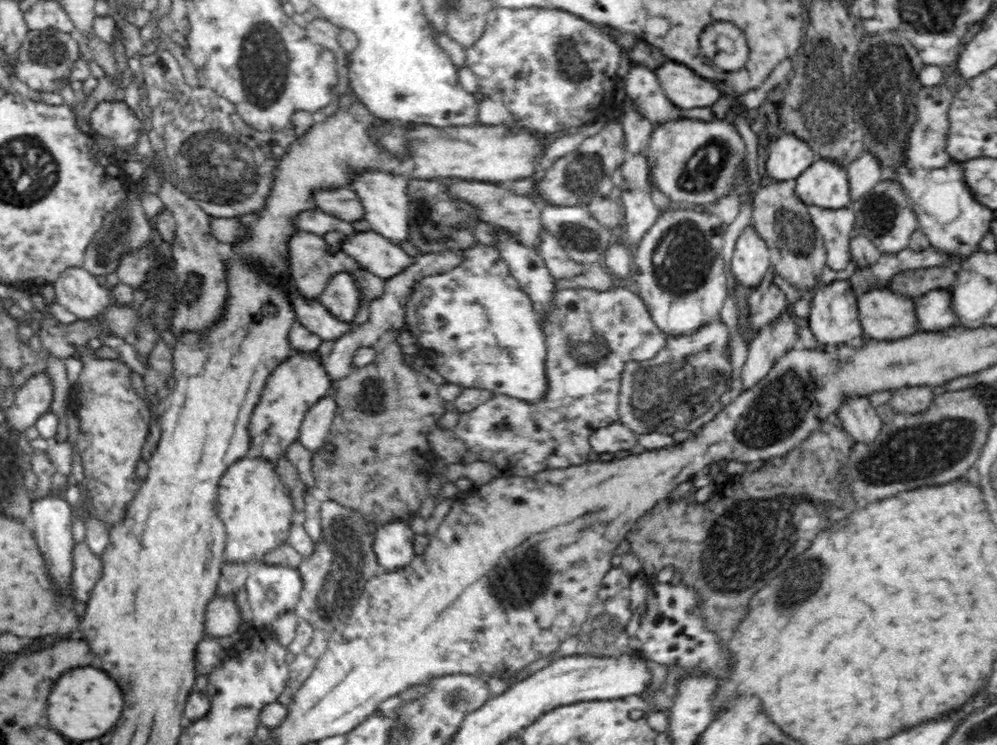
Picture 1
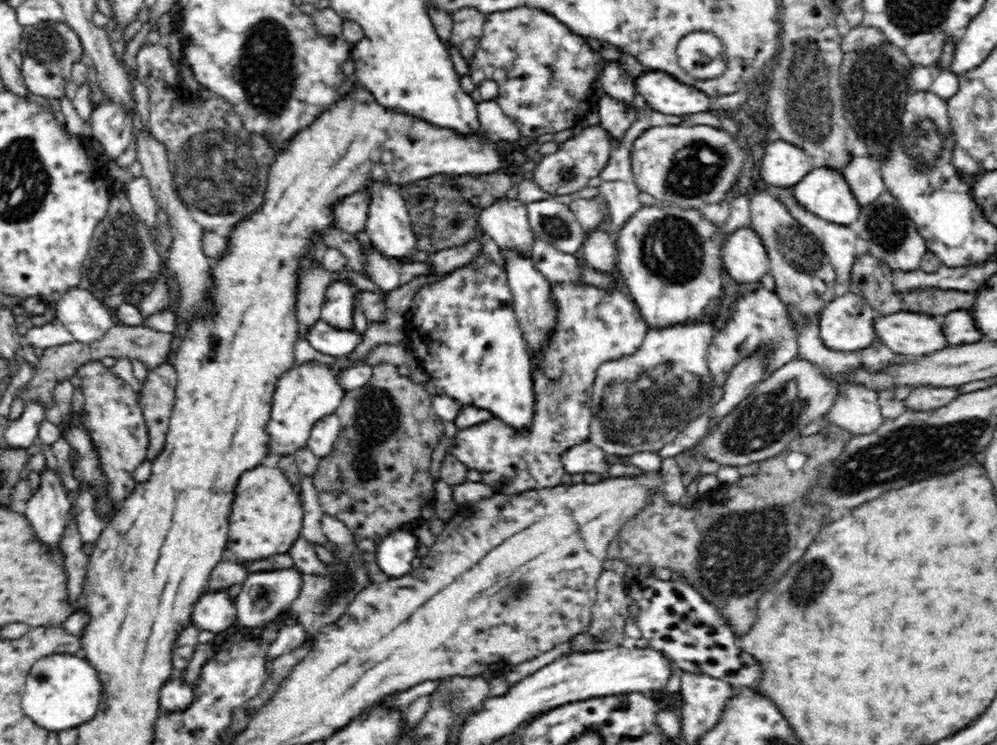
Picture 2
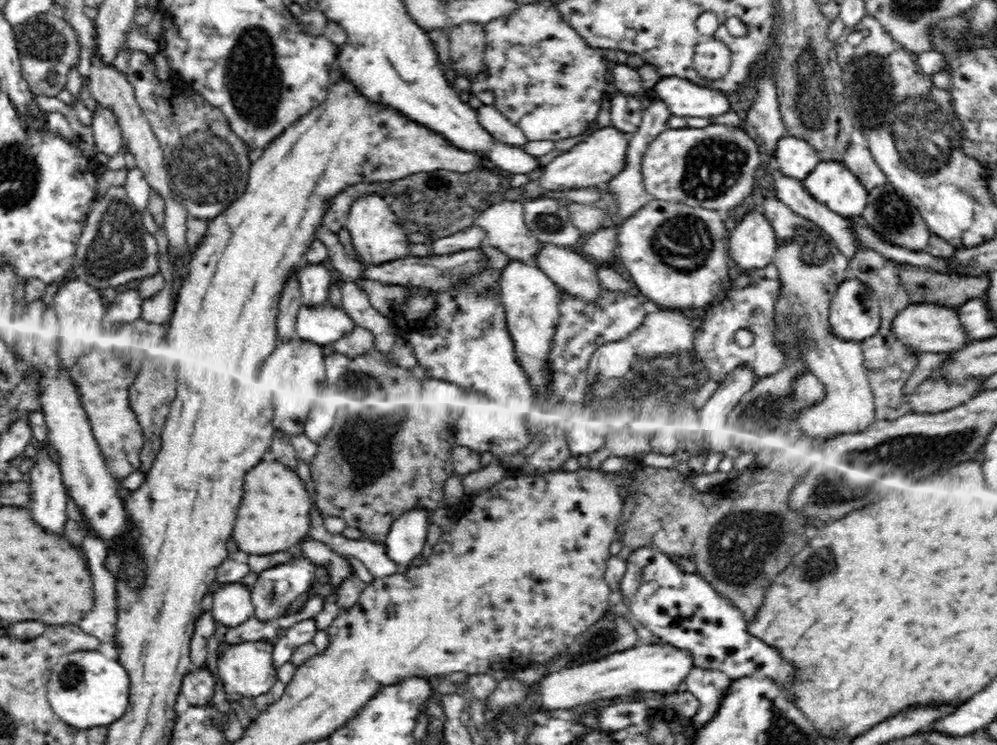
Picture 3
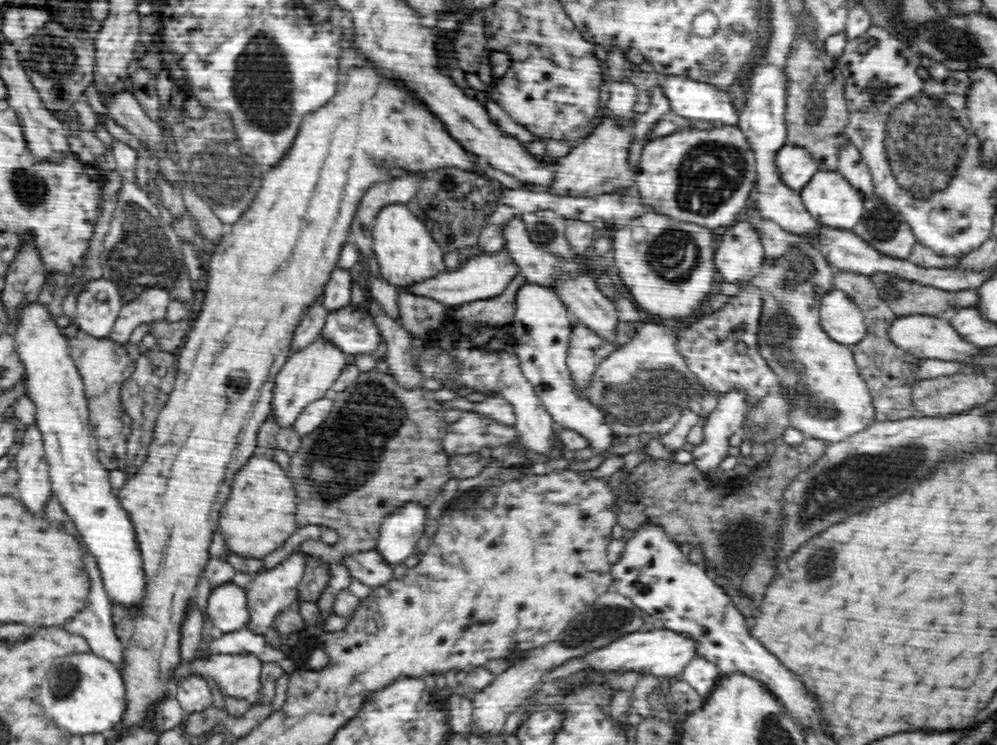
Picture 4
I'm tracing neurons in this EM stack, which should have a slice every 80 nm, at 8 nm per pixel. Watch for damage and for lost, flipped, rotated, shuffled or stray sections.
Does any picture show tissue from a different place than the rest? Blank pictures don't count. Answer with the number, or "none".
none

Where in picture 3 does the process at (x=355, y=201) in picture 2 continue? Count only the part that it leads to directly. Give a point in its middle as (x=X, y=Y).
(x=334, y=219)

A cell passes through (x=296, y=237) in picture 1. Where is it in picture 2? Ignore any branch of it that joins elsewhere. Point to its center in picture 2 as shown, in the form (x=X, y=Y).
(x=313, y=280)

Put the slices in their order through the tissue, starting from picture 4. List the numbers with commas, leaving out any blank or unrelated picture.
4, 3, 2, 1

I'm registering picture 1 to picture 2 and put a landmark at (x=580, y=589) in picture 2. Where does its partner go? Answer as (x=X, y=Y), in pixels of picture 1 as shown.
(x=585, y=585)

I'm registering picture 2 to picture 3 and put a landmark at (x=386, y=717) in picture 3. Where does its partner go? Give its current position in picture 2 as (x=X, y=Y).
(x=380, y=725)

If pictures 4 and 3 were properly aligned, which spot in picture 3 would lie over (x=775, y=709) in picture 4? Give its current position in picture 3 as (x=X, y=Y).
(x=785, y=700)

